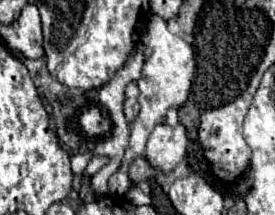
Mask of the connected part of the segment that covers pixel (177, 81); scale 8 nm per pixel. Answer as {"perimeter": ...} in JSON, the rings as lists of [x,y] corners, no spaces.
{"perimeter":[[[151,16],[147,30],[143,34],[143,44],[145,44],[145,64],[141,70],[141,78],[137,80],[139,84],[139,112],[133,120],[133,128],[131,128],[131,136],[129,136],[129,146],[123,154],[121,166],[119,170],[109,178],[109,190],[113,196],[123,196],[129,190],[130,179],[127,176],[129,166],[143,156],[145,152],[145,144],[149,134],[153,132],[153,128],[157,124],[161,124],[165,120],[165,114],[169,108],[181,108],[189,96],[191,90],[191,82],[193,82],[193,72],[195,72],[195,56],[191,46],[177,34],[169,32],[167,22],[159,16]]]}

